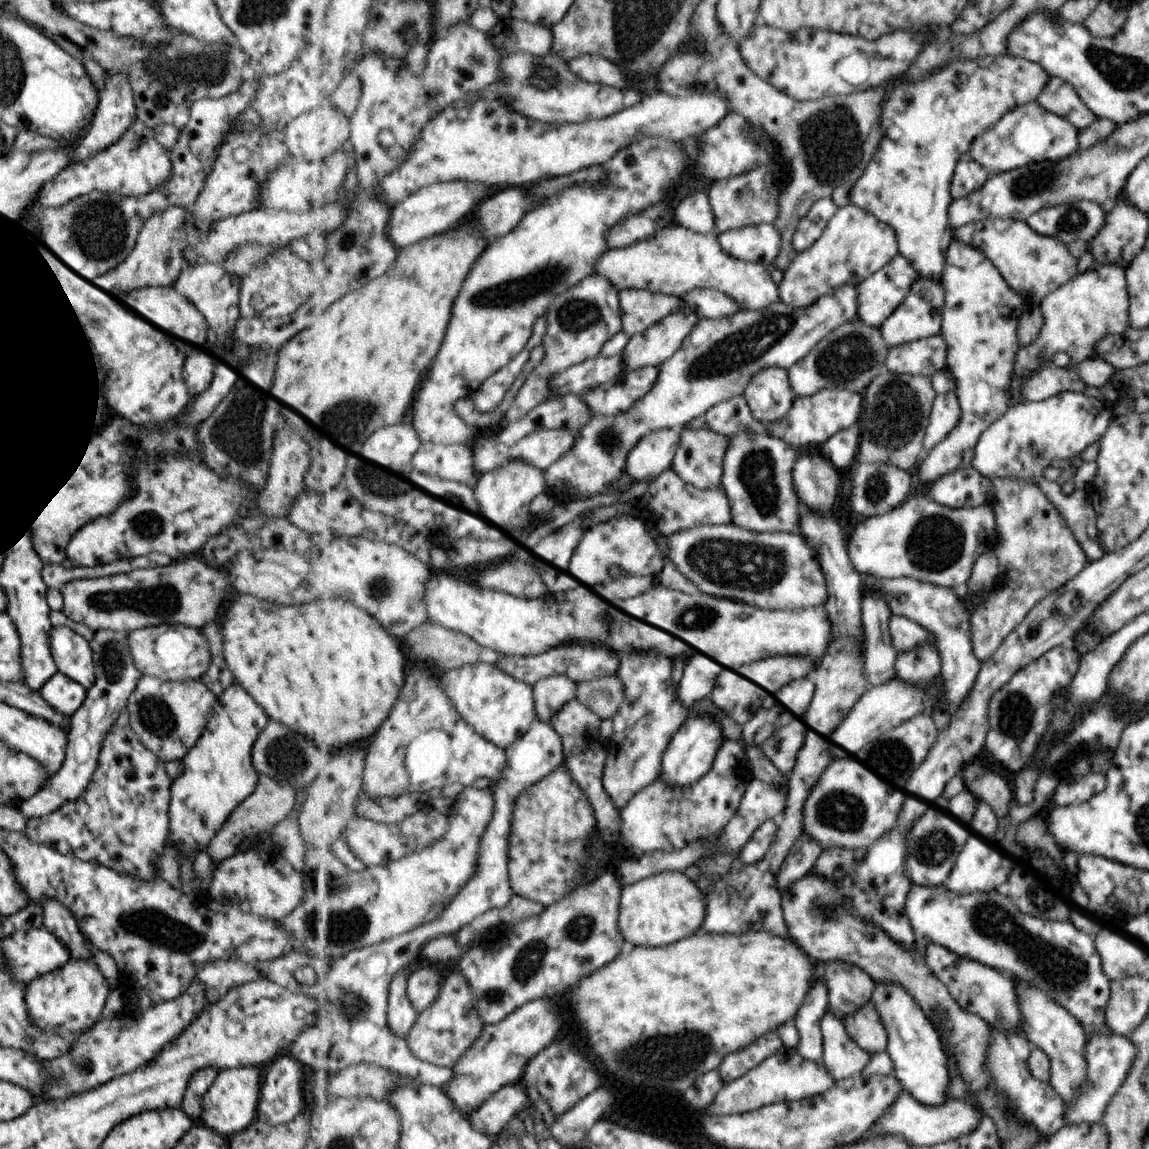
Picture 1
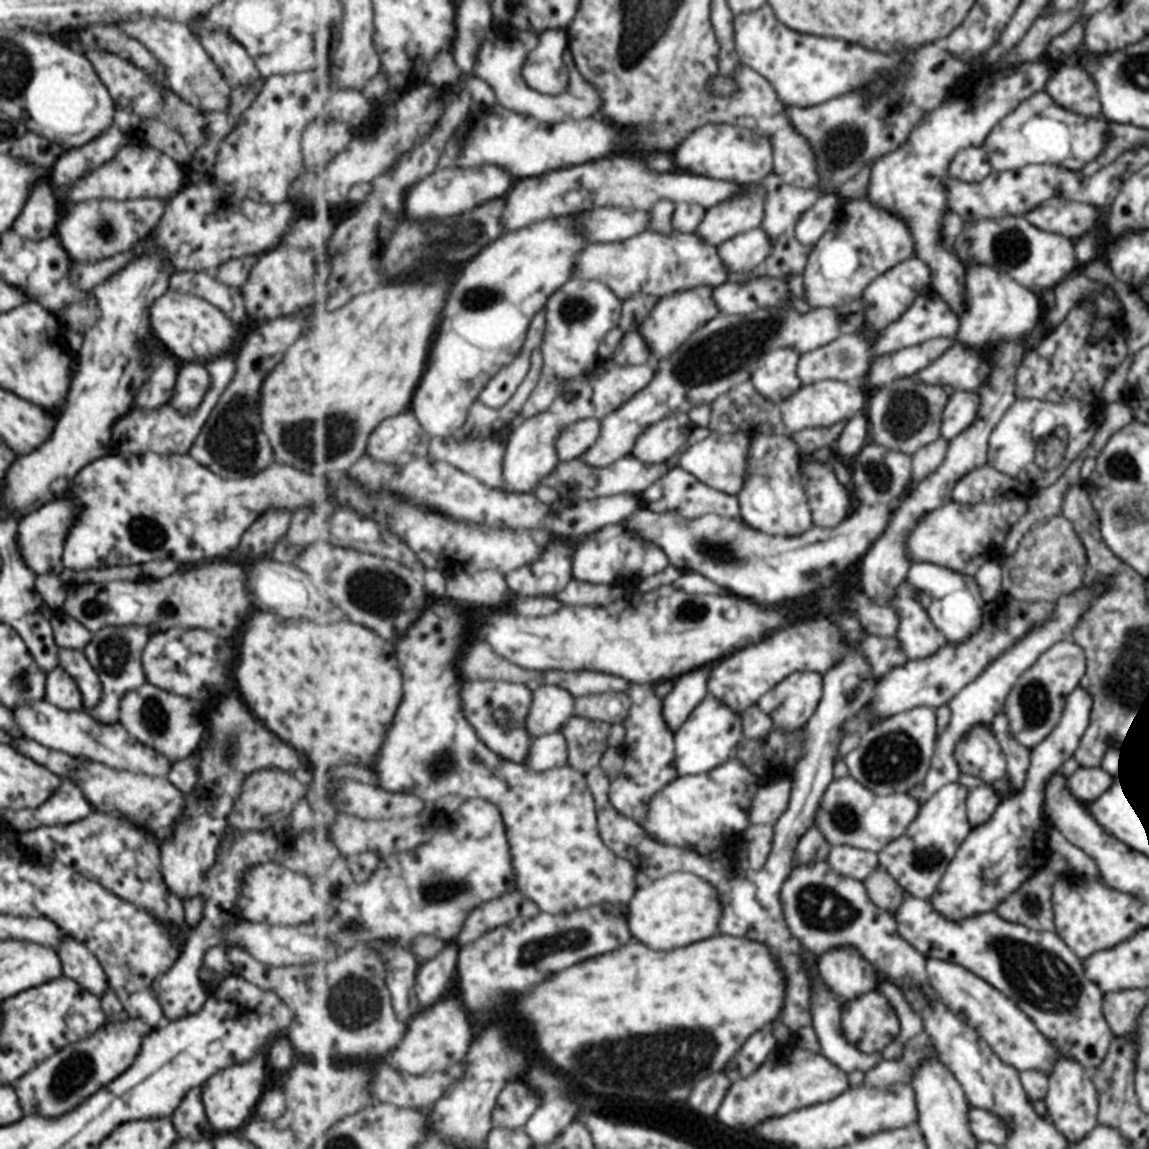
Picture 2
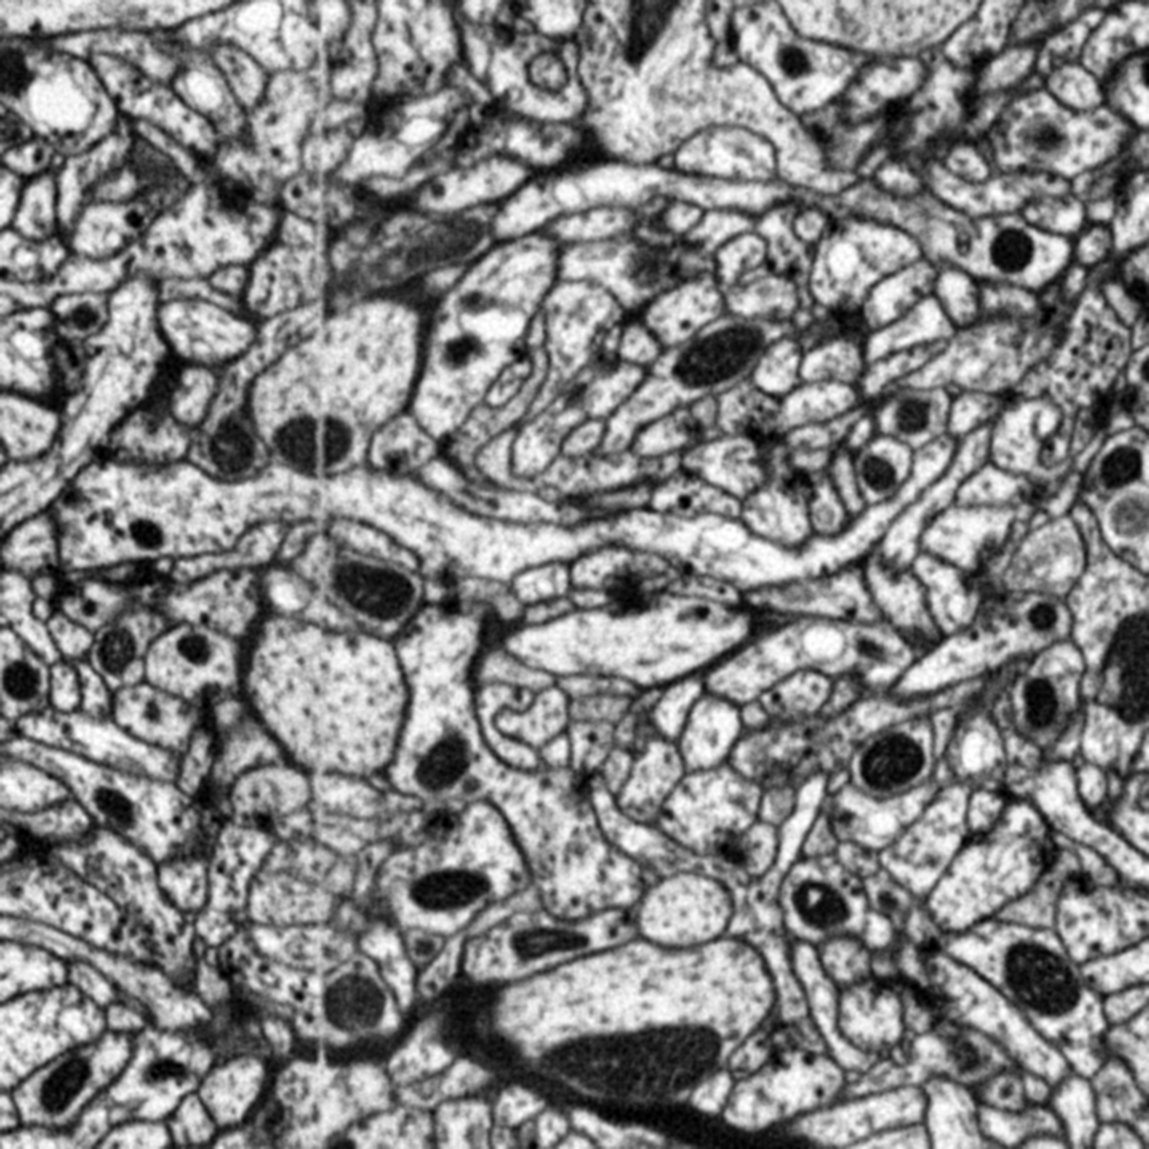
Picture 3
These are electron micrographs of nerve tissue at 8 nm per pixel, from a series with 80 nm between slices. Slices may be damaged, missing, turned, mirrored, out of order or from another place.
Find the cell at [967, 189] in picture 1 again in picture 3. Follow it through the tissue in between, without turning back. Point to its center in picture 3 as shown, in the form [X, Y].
[966, 160]

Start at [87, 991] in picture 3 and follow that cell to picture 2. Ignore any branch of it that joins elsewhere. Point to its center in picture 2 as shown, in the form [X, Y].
[77, 963]

